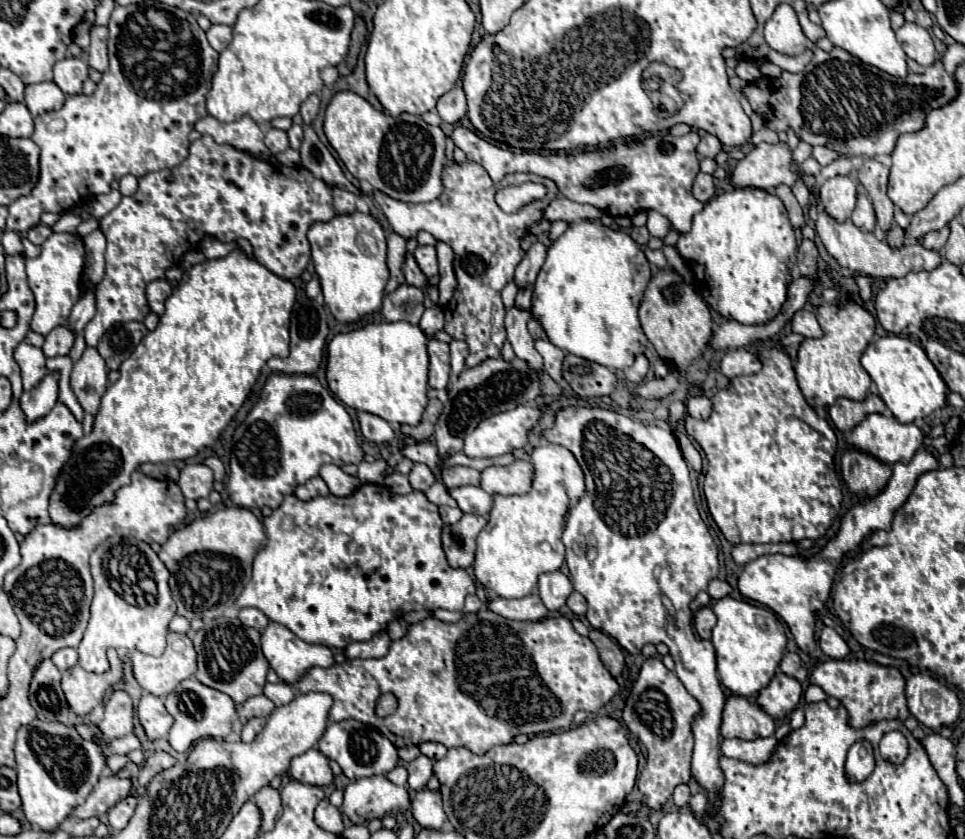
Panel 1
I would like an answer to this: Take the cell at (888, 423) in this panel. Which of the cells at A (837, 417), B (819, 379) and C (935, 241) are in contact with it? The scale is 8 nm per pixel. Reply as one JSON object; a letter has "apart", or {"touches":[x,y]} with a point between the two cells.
{"A":{"touches":[865,418]},"B":"apart","C":"apart"}

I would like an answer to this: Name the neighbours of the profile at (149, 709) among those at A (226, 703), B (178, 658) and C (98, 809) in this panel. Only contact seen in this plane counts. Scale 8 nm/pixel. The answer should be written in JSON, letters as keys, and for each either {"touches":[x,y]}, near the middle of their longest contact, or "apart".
{"A":{"touches":[169,714]},"B":{"touches":[152,694]},"C":"apart"}

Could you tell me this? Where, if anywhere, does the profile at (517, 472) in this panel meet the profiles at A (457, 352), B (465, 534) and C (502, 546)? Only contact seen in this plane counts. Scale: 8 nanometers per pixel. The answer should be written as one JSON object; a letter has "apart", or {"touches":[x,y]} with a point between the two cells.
{"A":"apart","B":"apart","C":{"touches":[527,492]}}

